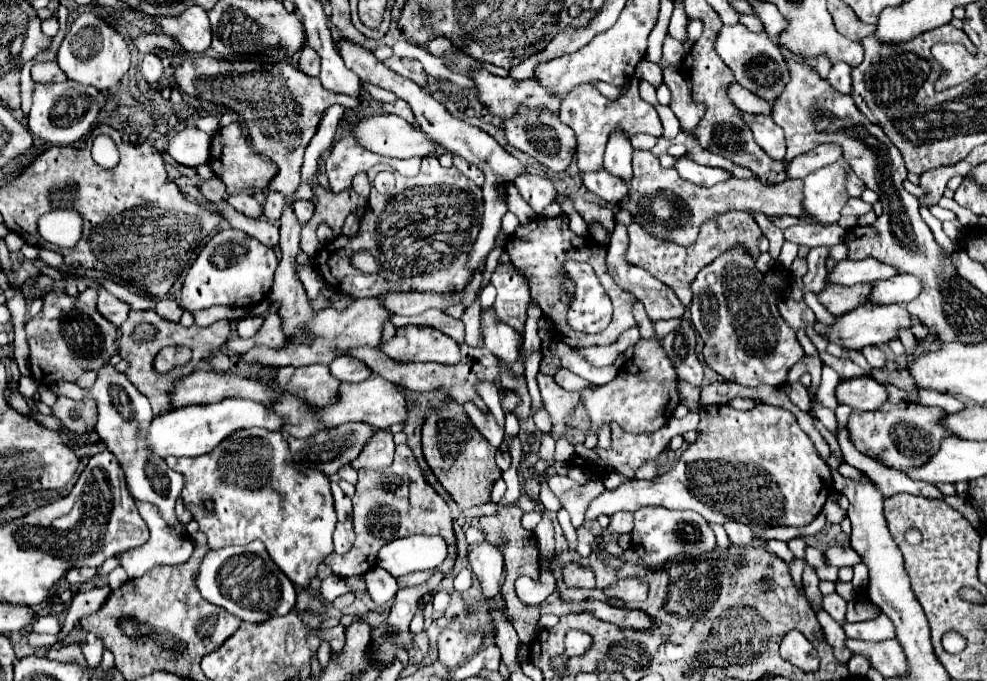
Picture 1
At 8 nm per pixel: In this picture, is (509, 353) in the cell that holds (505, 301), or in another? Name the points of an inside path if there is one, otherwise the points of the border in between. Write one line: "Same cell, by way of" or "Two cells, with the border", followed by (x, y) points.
Two cells, with the border (493, 308), (496, 310), (498, 317), (504, 323), (507, 323), (510, 327), (512, 327), (512, 329), (516, 330), (516, 333), (520, 335), (522, 341)

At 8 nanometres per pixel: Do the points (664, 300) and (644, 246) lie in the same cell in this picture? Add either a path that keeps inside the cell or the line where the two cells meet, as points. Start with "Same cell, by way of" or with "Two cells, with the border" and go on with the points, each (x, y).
Two cells, with the border (627, 226), (629, 247), (625, 258), (630, 263), (643, 267), (650, 275), (656, 277), (664, 285), (671, 287), (676, 297), (684, 306)

